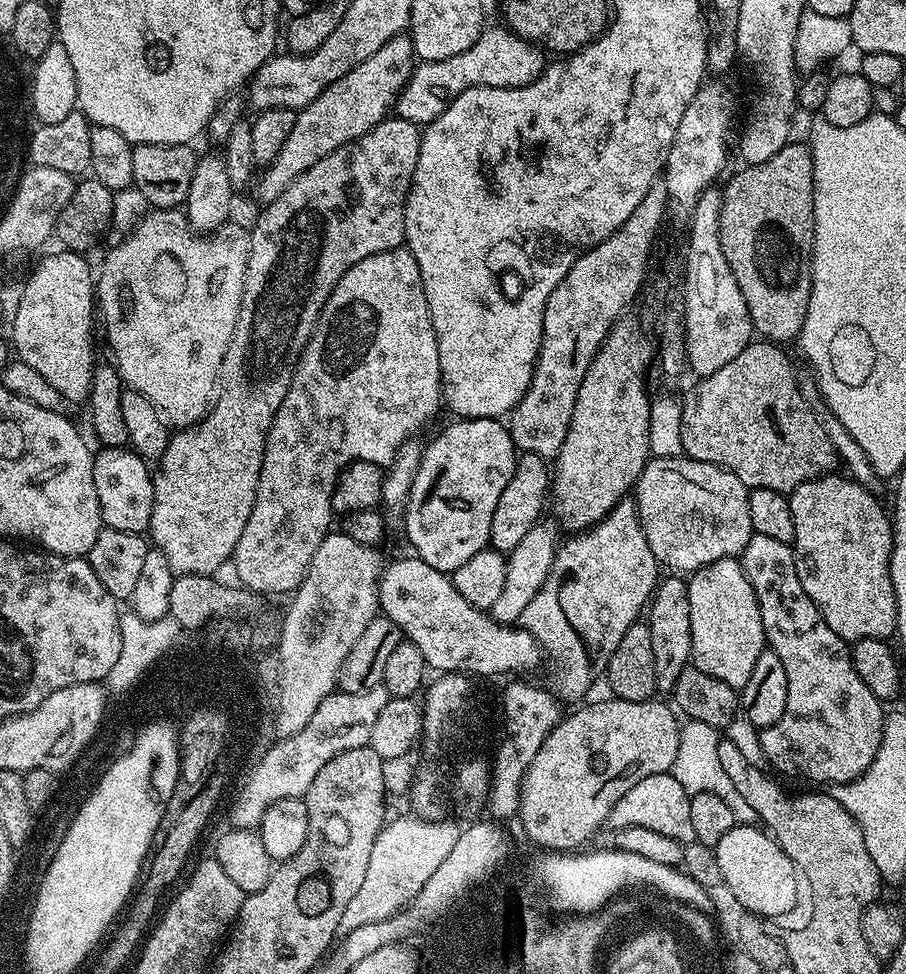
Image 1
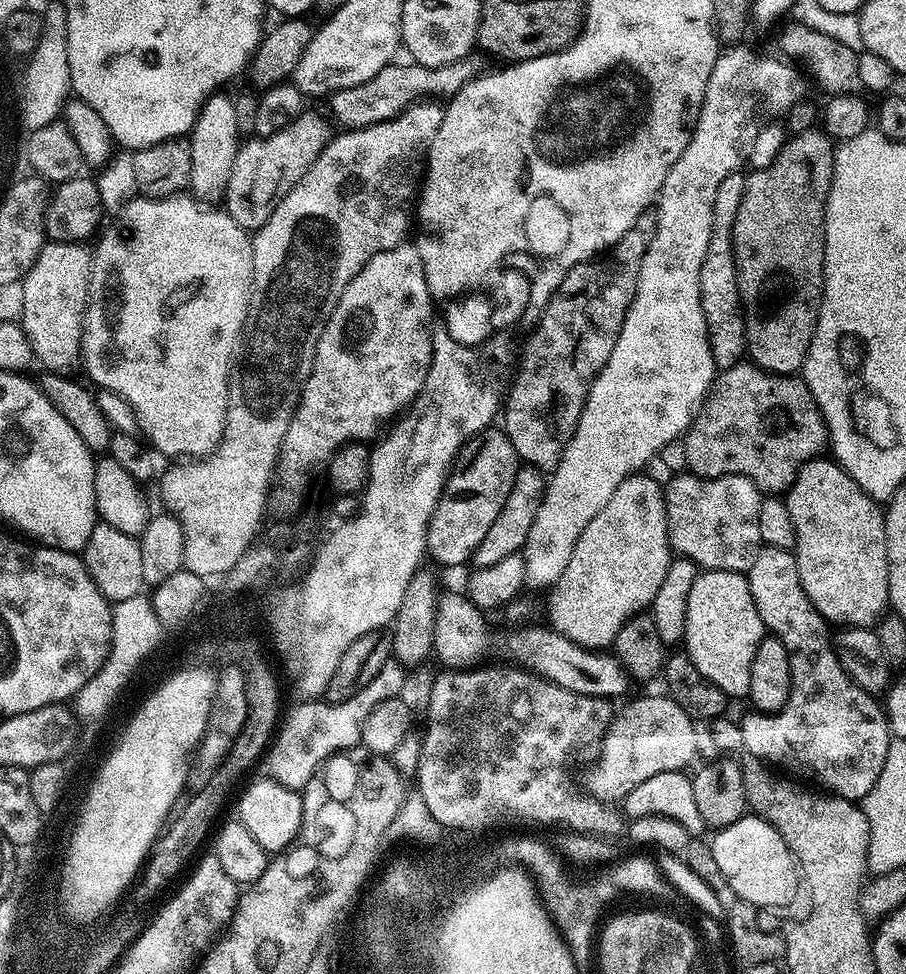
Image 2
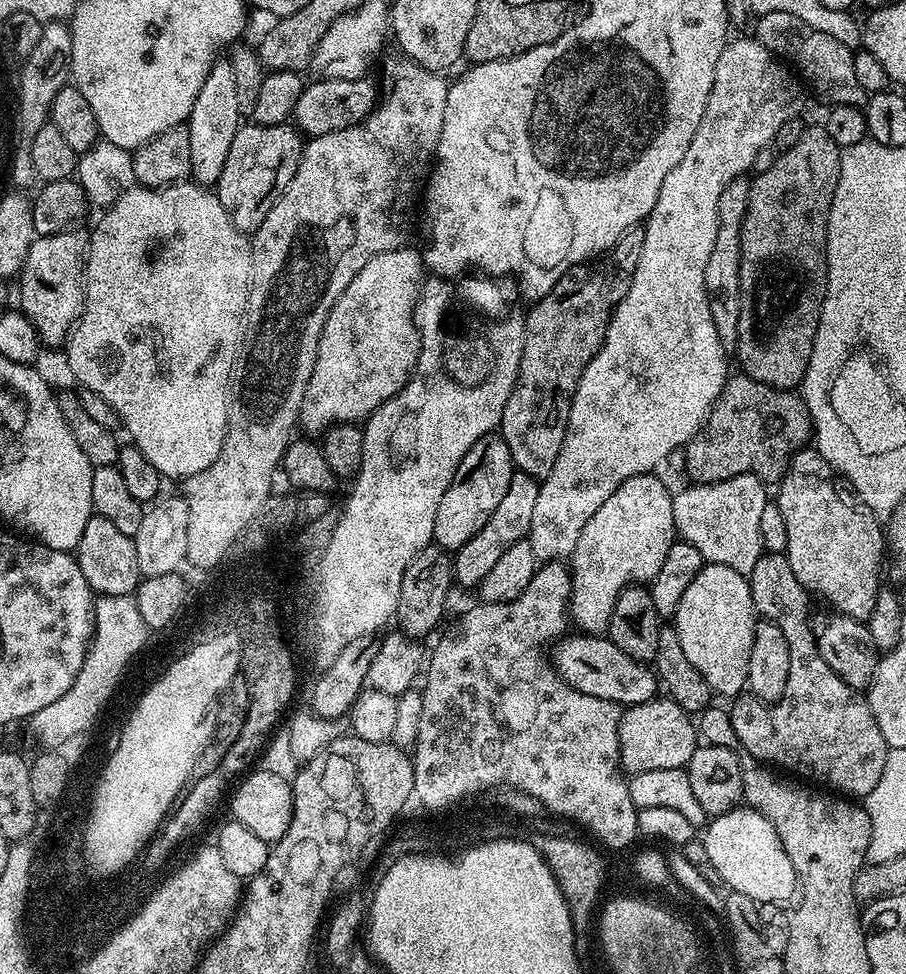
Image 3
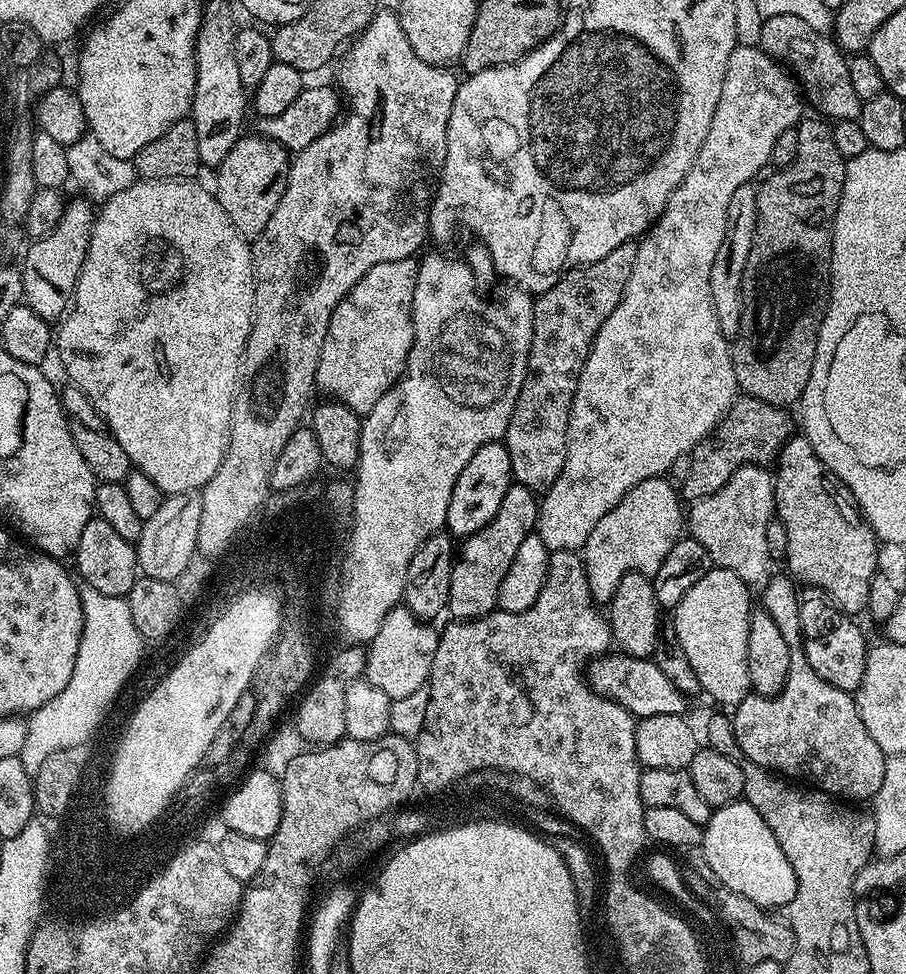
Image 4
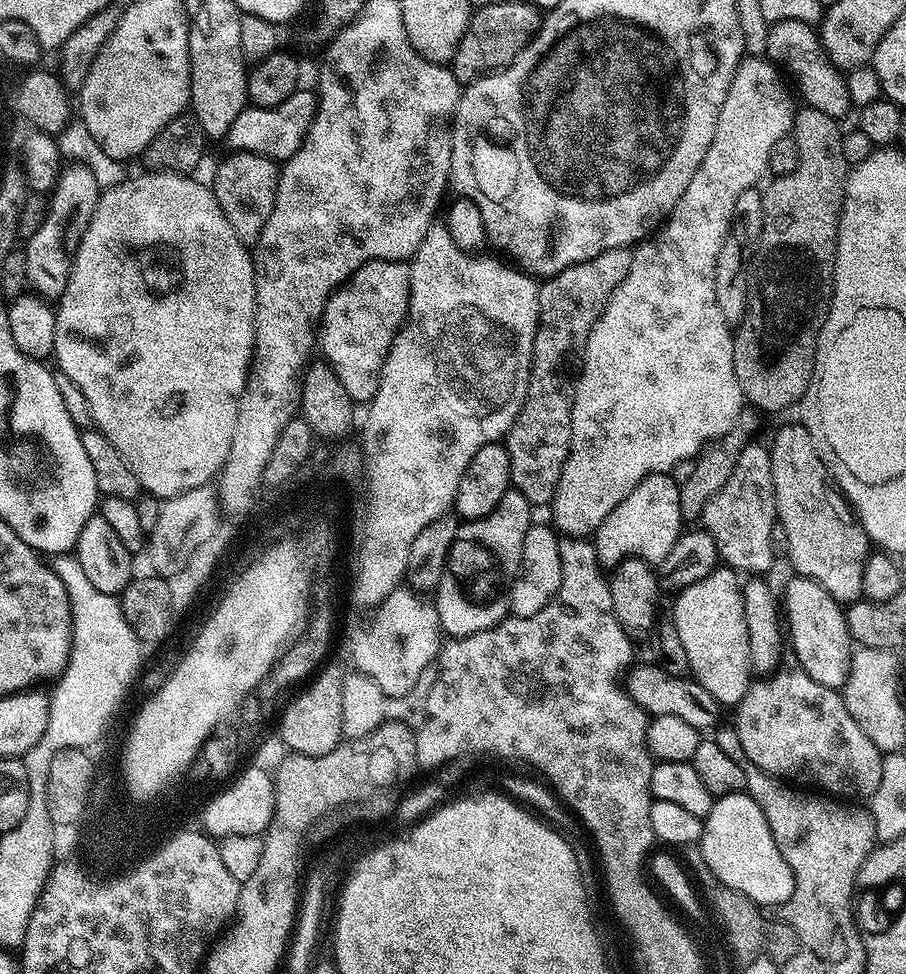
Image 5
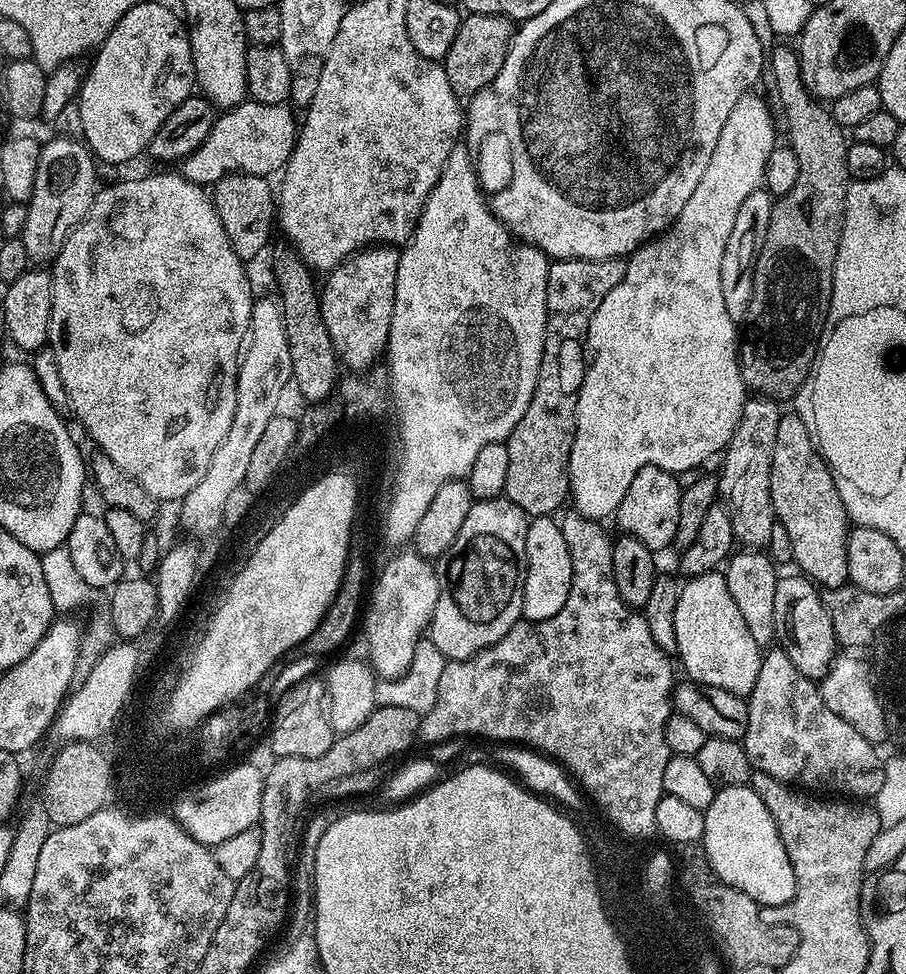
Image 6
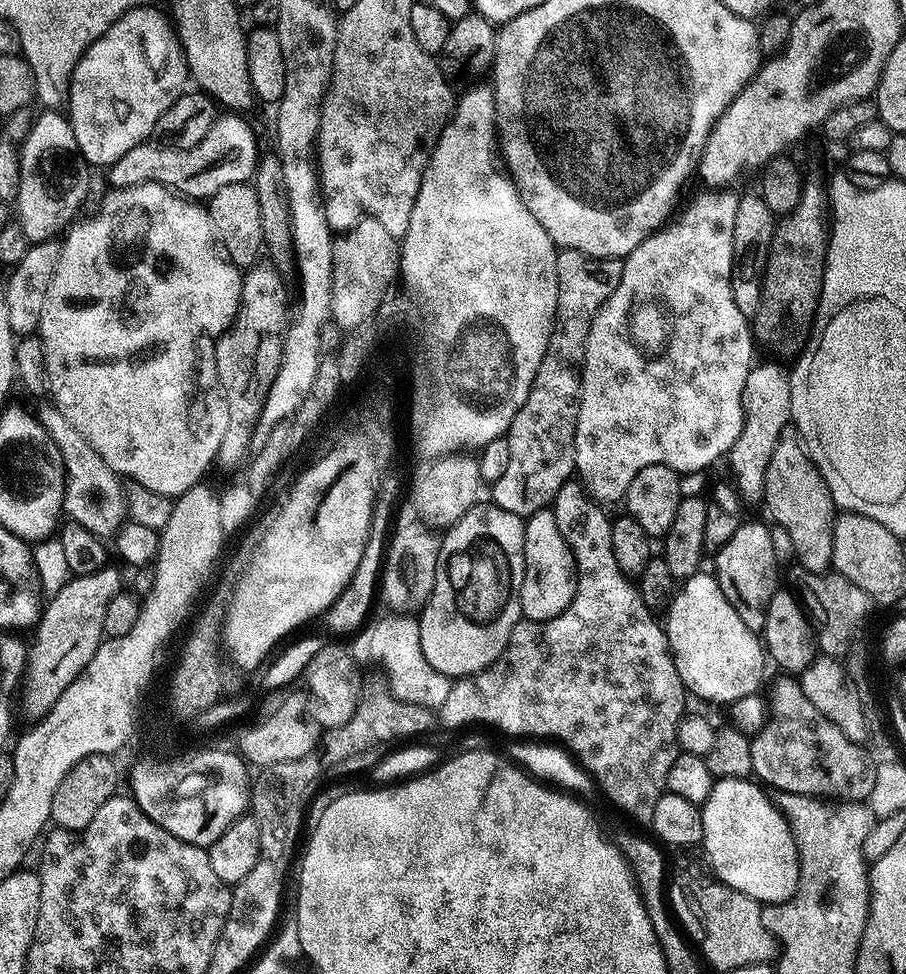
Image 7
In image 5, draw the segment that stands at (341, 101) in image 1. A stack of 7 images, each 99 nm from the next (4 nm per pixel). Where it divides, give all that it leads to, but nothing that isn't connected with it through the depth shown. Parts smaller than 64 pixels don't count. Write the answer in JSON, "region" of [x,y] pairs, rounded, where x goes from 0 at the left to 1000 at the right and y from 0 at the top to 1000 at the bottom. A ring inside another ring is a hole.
{"region":[[[259,156],[238,172],[232,184],[232,192],[241,203],[241,211],[245,211],[245,220],[249,220],[249,228],[258,232],[258,240],[270,248],[287,245],[289,236],[298,224],[298,216],[302,216],[305,187],[307,184],[306,165],[296,164],[279,156]]]}

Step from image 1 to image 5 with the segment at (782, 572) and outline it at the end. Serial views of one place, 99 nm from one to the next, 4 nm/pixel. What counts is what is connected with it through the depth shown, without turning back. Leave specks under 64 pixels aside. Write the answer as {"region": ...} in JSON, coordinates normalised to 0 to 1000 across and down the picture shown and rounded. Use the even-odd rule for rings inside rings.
{"region":[[[875,688],[871,694],[861,693],[831,697],[821,716],[811,724],[810,746],[815,762],[819,762],[822,780],[832,782],[832,786],[837,786],[842,793],[859,797],[875,806],[895,807],[918,819],[957,822],[969,811],[969,803],[974,803],[976,776],[971,768],[965,766],[965,762],[956,758],[951,745],[947,745],[947,741],[938,737],[938,729],[934,729],[932,716],[924,707],[907,704],[882,688]]]}

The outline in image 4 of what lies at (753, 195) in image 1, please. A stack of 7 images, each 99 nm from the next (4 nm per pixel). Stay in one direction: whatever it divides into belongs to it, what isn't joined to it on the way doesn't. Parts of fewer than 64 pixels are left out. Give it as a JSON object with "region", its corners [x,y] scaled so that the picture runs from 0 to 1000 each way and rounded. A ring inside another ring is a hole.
{"region":[[[884,122],[879,137],[881,138],[881,158],[876,167],[868,172],[853,176],[853,181],[842,190],[838,190],[834,198],[837,207],[837,222],[834,224],[834,243],[828,257],[828,265],[823,269],[821,278],[821,330],[817,333],[817,342],[807,350],[808,375],[810,376],[810,388],[812,397],[822,407],[831,407],[847,415],[859,415],[862,417],[877,416],[886,408],[890,400],[890,392],[894,392],[894,380],[898,376],[901,356],[903,355],[903,343],[905,333],[909,330],[909,320],[914,317],[914,294],[918,277],[918,229],[923,226],[923,217],[927,210],[927,200],[932,194],[932,175],[934,162],[925,158],[925,150],[921,150],[921,138],[917,130],[908,122],[901,123]]]}

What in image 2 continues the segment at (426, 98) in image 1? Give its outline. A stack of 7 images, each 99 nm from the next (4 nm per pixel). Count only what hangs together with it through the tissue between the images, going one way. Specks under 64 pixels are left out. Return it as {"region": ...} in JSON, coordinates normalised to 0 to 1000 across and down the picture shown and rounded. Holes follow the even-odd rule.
{"region":[[[522,55],[514,62],[497,64],[492,68],[479,68],[471,70],[458,64],[442,66],[434,64],[426,67],[413,80],[400,84],[390,90],[379,90],[376,94],[365,95],[366,111],[371,114],[371,119],[375,122],[379,132],[403,131],[409,127],[419,127],[424,123],[433,123],[442,118],[447,111],[455,110],[456,107],[467,104],[469,101],[498,101],[510,92],[520,82],[531,77],[529,56]]]}

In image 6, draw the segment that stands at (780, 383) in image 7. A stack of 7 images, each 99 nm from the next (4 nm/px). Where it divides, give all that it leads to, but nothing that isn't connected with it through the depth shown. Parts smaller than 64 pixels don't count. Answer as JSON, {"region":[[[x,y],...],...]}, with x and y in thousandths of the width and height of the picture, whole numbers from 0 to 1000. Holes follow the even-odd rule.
{"region":[[[830,405],[819,417],[819,426],[798,465],[799,482],[792,485],[792,509],[806,528],[812,554],[826,565],[842,564],[850,556],[850,544],[858,538],[850,511],[850,474],[854,470],[854,449],[859,447],[862,416],[845,407]]]}

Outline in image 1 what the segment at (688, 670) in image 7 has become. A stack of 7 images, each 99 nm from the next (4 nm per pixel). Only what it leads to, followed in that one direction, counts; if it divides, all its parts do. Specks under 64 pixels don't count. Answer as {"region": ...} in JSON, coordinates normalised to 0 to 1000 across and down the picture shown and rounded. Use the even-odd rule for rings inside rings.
{"region":[[[816,574],[794,575],[763,588],[759,609],[764,648],[763,681],[770,688],[779,688],[784,696],[792,696],[792,700],[801,700],[801,704],[819,708],[823,700],[828,700],[832,680],[837,680],[839,672],[845,668],[845,658],[837,614]]]}

